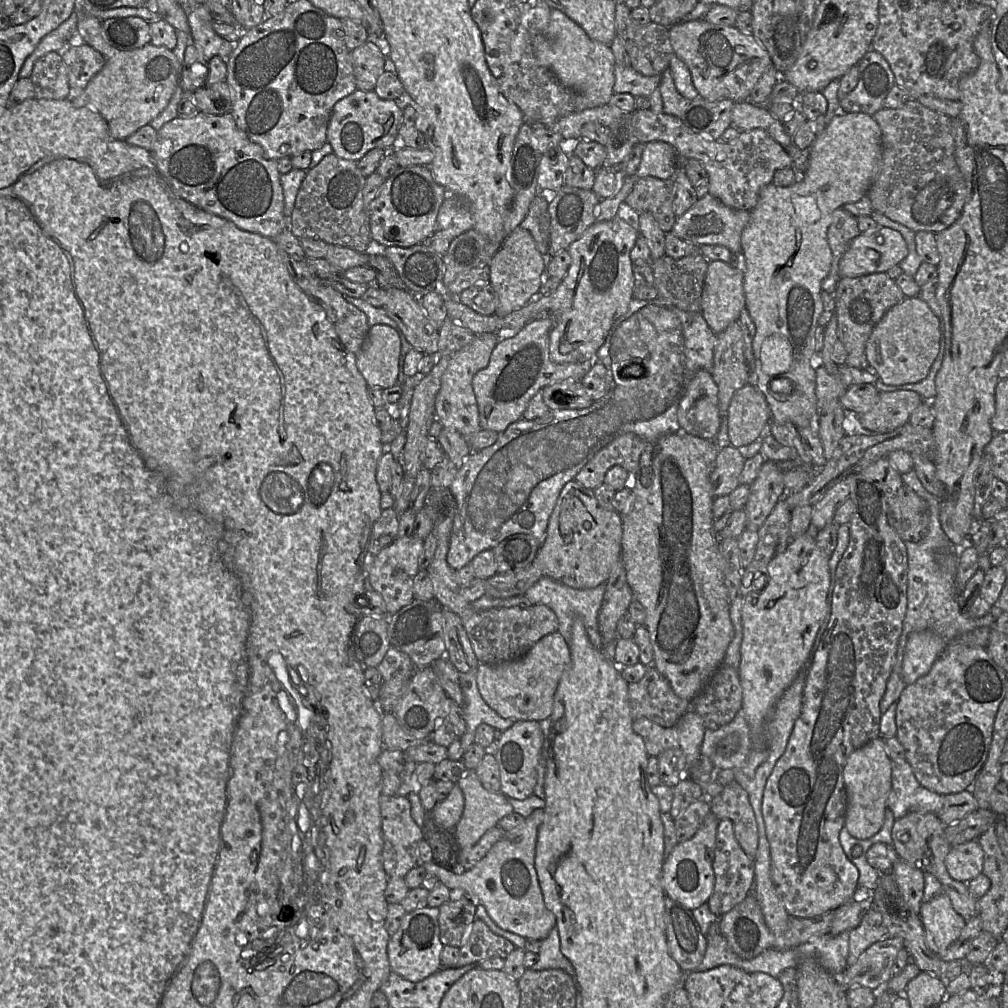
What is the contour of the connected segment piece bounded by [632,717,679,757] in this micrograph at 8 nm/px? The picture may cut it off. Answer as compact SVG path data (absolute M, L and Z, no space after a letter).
M643 717L635 719L632 728L643 739L646 752L651 757L658 757L666 750L679 748L675 728L664 728Z

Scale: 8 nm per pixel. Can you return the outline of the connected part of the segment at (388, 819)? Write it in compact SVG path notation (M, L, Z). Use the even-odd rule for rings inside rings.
M381 795L380 811L383 837L383 867L388 879L404 878L419 862L419 843L424 839L422 828L411 815L411 804L407 796Z

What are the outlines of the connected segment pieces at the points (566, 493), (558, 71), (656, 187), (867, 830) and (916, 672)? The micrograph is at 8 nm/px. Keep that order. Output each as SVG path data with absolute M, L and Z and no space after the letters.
M575 480L562 488L550 515L546 537L533 561L519 571L496 573L486 580L485 594L492 598L524 595L542 577L549 577L575 589L606 583L621 558L622 516L601 507L594 491Z
M561 10L551 11L549 25L539 40L538 57L547 61L547 65L557 79L575 93L576 111L609 103L614 94L616 64L610 46L590 38L580 25Z
M652 176L638 179L626 198L627 206L635 213L652 214L665 232L672 230L677 216L673 209L674 184Z
M881 736L856 749L846 761L843 770L847 795L844 827L856 839L871 838L883 825L886 802L891 790L891 763L885 739Z
M930 630L912 632L905 646L902 664L905 685L913 684L926 675L948 644L948 641Z

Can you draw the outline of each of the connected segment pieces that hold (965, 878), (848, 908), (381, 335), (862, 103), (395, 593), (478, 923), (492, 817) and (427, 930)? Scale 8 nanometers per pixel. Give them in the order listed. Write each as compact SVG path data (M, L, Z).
M971 840L951 847L945 862L953 880L968 883L982 874L984 852L977 840Z
M857 887L852 897L834 910L834 919L829 934L836 936L856 928L873 906L874 892L875 890Z
M385 324L370 327L356 355L356 364L368 387L390 388L398 384L401 341L397 332Z
M868 50L857 63L859 80L856 87L840 100L842 112L874 115L895 85L893 72L884 57Z
M416 536L396 537L383 548L370 564L368 577L373 590L383 598L387 614L393 614L414 600L414 579L419 572L419 559L424 540Z
M475 919L460 947L456 967L479 964L492 957L506 959L515 948L512 942L494 934L482 920Z
M465 770L457 784L463 792L464 810L454 829L454 835L459 848L463 849L475 845L488 830L497 827L498 822L514 810L504 794L489 792L482 786L475 770Z
M426 906L406 913L399 929L389 939L387 946L391 971L412 982L422 981L442 968L439 908Z

